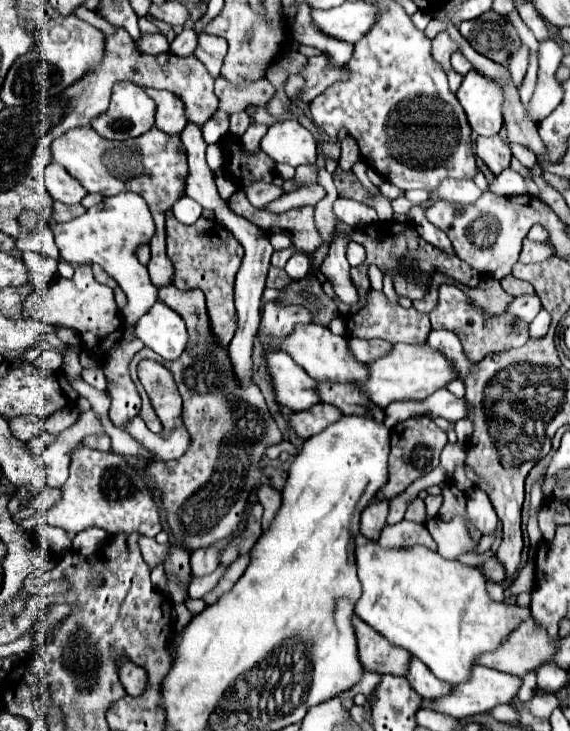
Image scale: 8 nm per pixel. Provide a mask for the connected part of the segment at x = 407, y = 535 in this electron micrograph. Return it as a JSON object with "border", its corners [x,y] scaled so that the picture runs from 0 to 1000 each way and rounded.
{"border":[[[700,713],[693,718],[679,718],[668,729],[665,746],[672,748],[714,748],[714,746],[746,746],[753,751],[767,751],[767,743],[760,740],[756,729],[742,715],[725,713]]]}

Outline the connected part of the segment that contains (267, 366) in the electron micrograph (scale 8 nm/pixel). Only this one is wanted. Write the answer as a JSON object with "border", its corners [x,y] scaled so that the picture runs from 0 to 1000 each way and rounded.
{"border":[[[496,480],[465,483],[461,510],[482,540],[482,549],[493,551],[493,557],[525,562],[560,551],[560,543],[549,535],[553,521],[504,483]]]}

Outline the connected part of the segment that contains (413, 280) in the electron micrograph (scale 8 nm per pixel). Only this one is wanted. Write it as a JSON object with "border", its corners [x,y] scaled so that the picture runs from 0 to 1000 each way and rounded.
{"border":[[[588,297],[582,328],[595,319],[602,319],[605,324],[633,332],[644,343],[640,360],[616,368],[616,382],[626,390],[633,404],[644,404],[647,395],[651,395],[651,387],[647,387],[647,365],[651,363],[661,363],[668,373],[682,373],[686,382],[689,382],[689,393],[693,393],[696,404],[718,406],[721,412],[742,409],[749,404],[756,373],[777,373],[784,379],[809,384],[819,393],[840,390],[844,373],[837,368],[826,368],[826,363],[819,363],[816,357],[805,357],[805,352],[784,352],[777,343],[770,343],[767,338],[760,338],[756,332],[739,327],[721,305],[686,305],[686,302],[679,302],[679,305],[682,305],[679,311],[672,311],[672,305],[640,308],[640,311],[616,311],[616,308],[605,308],[598,300]]]}

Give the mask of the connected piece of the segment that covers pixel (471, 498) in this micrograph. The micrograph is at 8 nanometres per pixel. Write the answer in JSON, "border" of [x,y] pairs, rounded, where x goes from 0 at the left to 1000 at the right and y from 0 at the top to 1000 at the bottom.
{"border":[[[826,666],[819,674],[819,707],[823,713],[844,726],[844,729],[861,729],[872,724],[872,702],[861,691],[861,683],[854,680],[851,672]]]}

